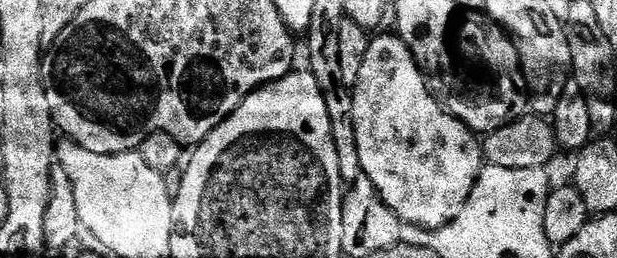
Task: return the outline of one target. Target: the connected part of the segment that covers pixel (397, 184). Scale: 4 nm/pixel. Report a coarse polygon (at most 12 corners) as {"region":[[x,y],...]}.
{"region":[[374,35],[353,94],[363,175],[436,230],[483,167],[400,35]]}

